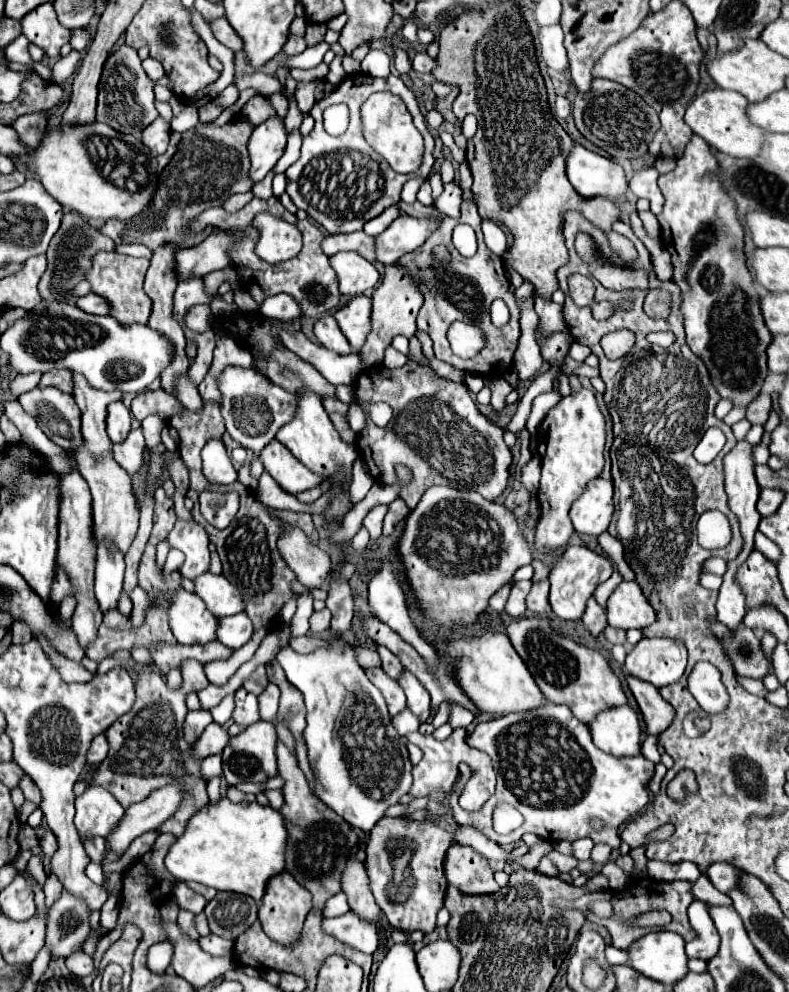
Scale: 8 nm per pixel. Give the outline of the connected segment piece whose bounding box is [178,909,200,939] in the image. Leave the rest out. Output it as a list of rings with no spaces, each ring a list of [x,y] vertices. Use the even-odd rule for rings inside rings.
[[[180,911],[178,913],[178,925],[192,937],[192,939],[198,939],[200,935],[198,935],[198,931],[196,931],[196,927],[194,927],[194,913],[190,913],[190,911]]]

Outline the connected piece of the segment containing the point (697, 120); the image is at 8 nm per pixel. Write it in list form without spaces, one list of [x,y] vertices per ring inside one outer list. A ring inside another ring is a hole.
[[[716,87],[704,91],[688,105],[684,121],[692,129],[692,133],[700,135],[714,149],[732,157],[756,157],[764,143],[764,131],[748,121],[746,107],[748,99],[744,95]]]

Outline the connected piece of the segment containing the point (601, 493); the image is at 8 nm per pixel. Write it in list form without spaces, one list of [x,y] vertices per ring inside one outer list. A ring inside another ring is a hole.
[[[596,477],[586,485],[586,493],[578,497],[570,509],[570,519],[576,533],[598,535],[604,533],[612,521],[612,481]]]

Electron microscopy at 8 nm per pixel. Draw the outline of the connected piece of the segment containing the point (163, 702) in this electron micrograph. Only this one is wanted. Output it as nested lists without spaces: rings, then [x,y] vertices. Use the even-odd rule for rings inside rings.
[[[186,659],[182,663],[182,685],[178,689],[172,689],[166,683],[166,677],[158,673],[154,665],[146,665],[134,679],[134,687],[136,687],[134,707],[104,731],[110,751],[106,759],[98,765],[98,773],[92,783],[110,789],[110,793],[122,803],[124,809],[128,809],[130,805],[138,801],[144,801],[152,791],[164,785],[182,785],[180,807],[170,819],[166,819],[160,825],[160,829],[156,829],[156,833],[172,833],[180,837],[184,833],[188,819],[200,807],[208,803],[206,779],[202,777],[202,771],[200,771],[202,759],[194,757],[192,745],[184,739],[184,719],[188,713],[184,703],[186,695],[206,685],[208,685],[208,679],[204,675],[202,663],[194,659]],[[122,747],[128,747],[134,755],[120,755]]]

